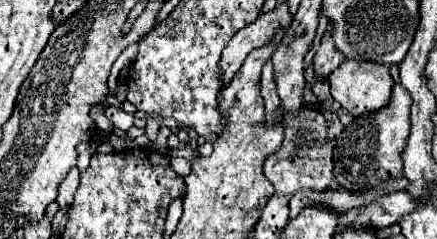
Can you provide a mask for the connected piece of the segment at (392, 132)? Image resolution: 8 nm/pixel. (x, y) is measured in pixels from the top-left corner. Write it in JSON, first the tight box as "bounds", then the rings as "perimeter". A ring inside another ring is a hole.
{"bounds":[333,66,411,192],"perimeter":[[[391,66],[391,76],[395,80],[393,96],[387,110],[377,110],[367,114],[365,118],[355,118],[349,126],[345,126],[341,138],[335,140],[333,148],[333,176],[339,188],[349,192],[369,192],[377,184],[393,178],[401,178],[403,174],[403,148],[409,138],[409,108],[411,98],[409,92],[399,84],[399,68]]]}

